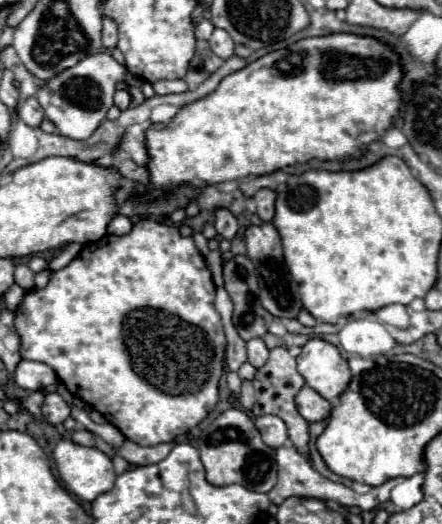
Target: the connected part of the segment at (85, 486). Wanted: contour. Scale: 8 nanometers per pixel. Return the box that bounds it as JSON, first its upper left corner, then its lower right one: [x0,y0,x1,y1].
[53,440,115,500]

